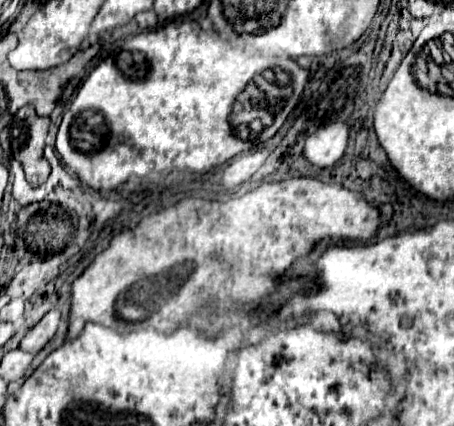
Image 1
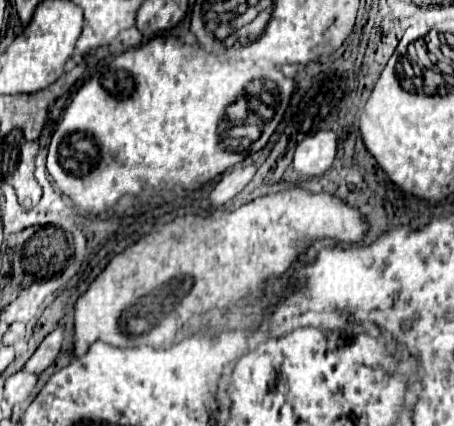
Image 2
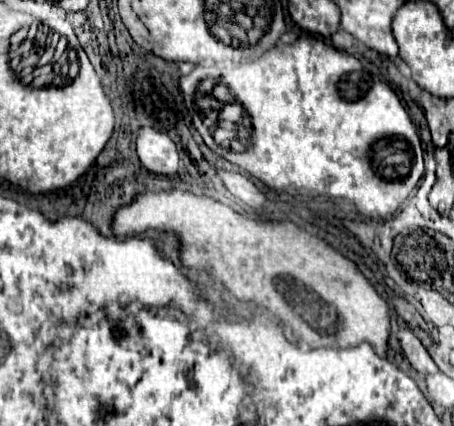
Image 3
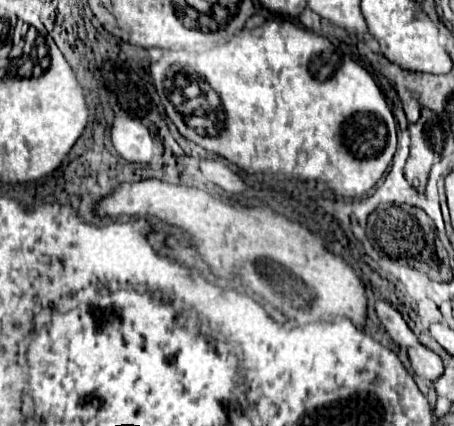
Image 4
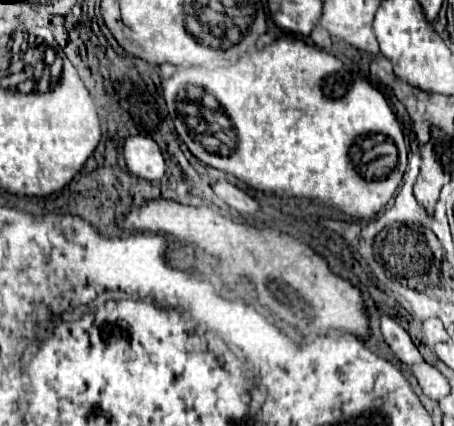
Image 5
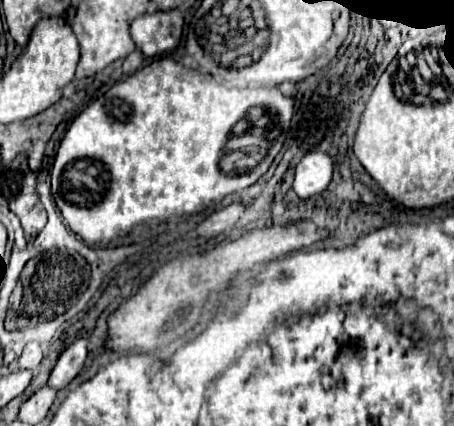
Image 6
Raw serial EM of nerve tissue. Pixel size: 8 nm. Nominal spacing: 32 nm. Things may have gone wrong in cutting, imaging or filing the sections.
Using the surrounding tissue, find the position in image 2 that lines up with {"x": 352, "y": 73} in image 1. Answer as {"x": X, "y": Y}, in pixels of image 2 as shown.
{"x": 338, "y": 79}

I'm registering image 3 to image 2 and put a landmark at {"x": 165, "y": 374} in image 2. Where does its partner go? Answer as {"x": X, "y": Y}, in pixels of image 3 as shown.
{"x": 299, "y": 375}

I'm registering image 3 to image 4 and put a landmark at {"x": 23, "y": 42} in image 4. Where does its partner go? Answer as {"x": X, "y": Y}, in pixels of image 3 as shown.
{"x": 54, "y": 51}

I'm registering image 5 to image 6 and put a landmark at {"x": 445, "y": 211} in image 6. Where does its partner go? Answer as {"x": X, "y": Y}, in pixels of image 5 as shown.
{"x": 14, "y": 200}

